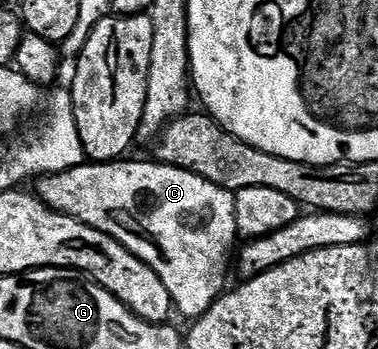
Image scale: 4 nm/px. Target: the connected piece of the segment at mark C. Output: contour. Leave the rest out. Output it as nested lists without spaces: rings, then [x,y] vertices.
[[[155,159],[149,161],[105,161],[85,163],[70,171],[41,177],[35,182],[35,196],[51,209],[57,209],[67,217],[78,219],[106,235],[110,235],[126,251],[130,251],[142,263],[146,263],[162,279],[166,291],[170,291],[177,314],[195,319],[200,317],[225,292],[224,280],[230,273],[228,252],[238,241],[235,196],[190,171],[182,171],[173,165],[161,165]]]

